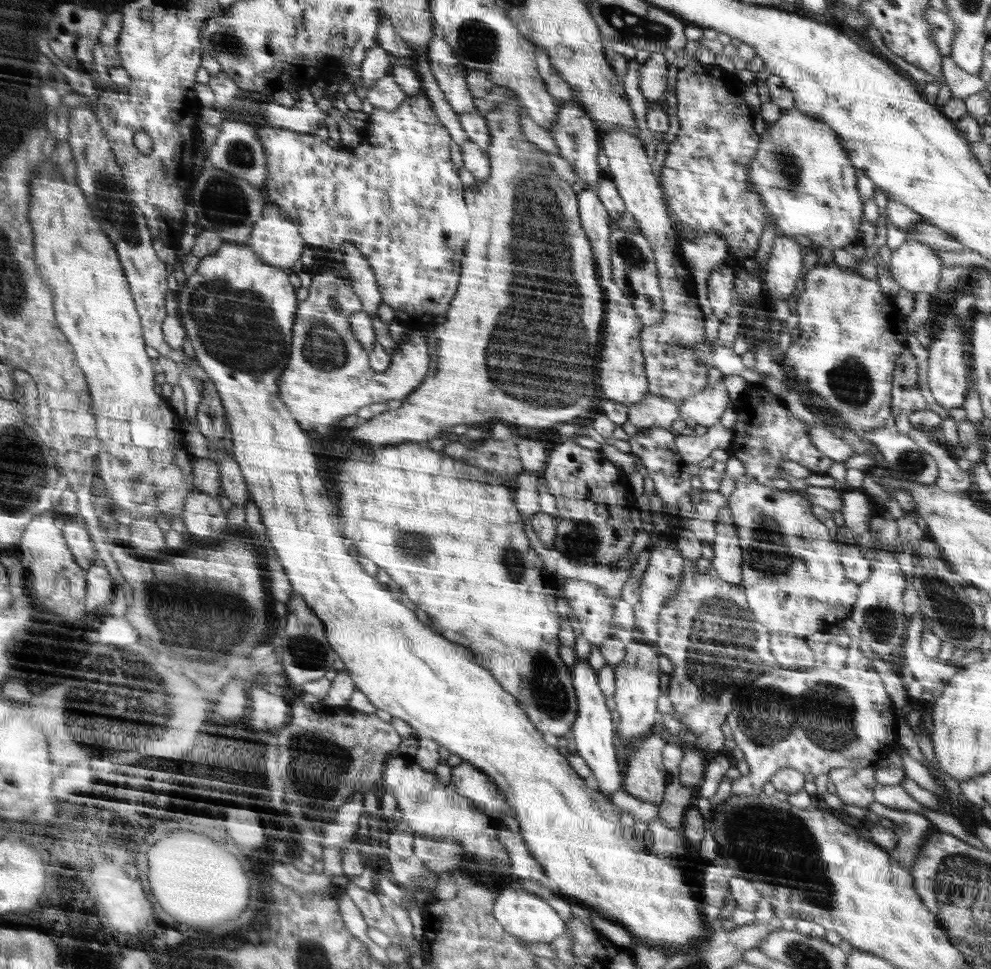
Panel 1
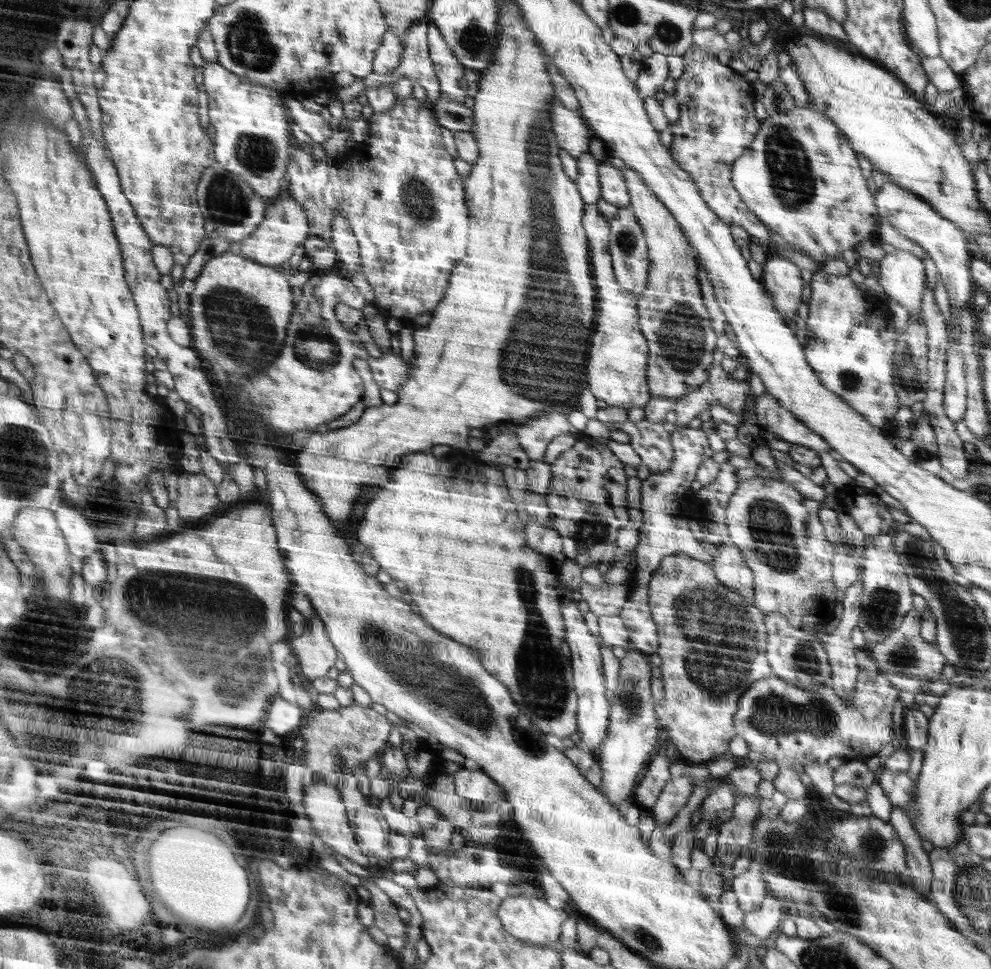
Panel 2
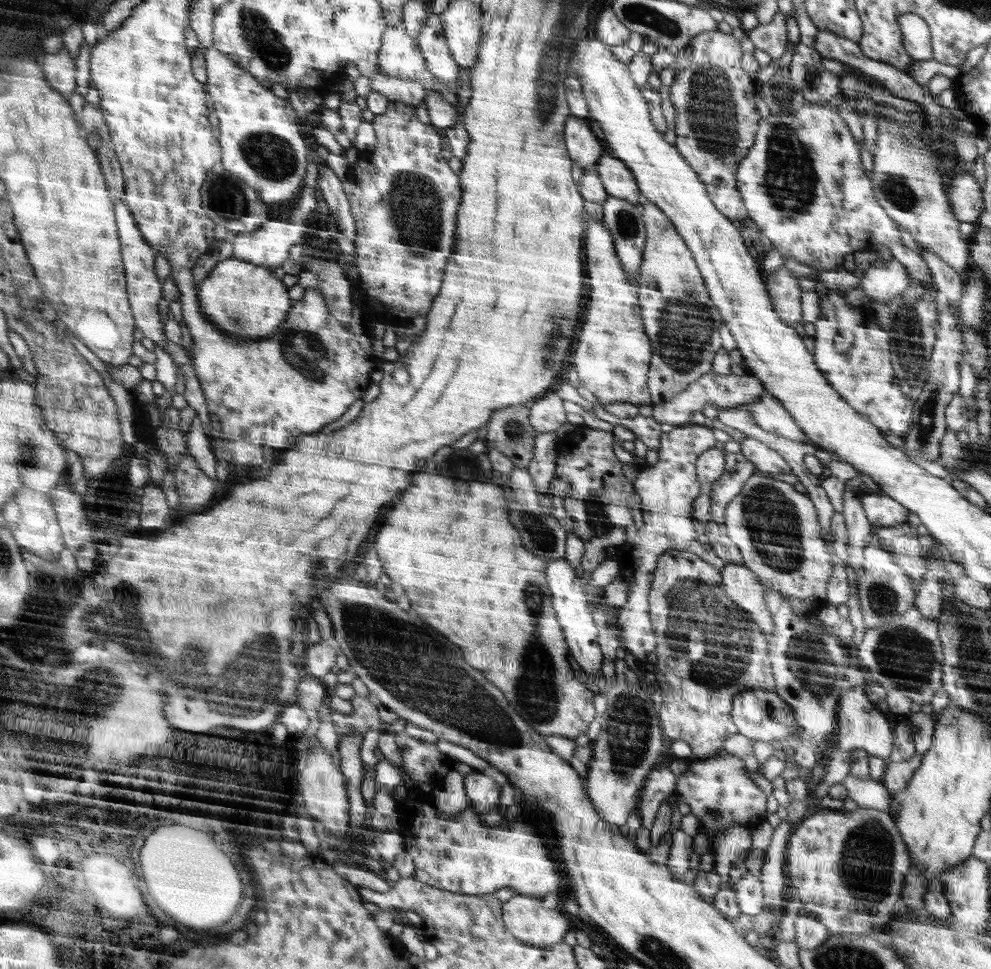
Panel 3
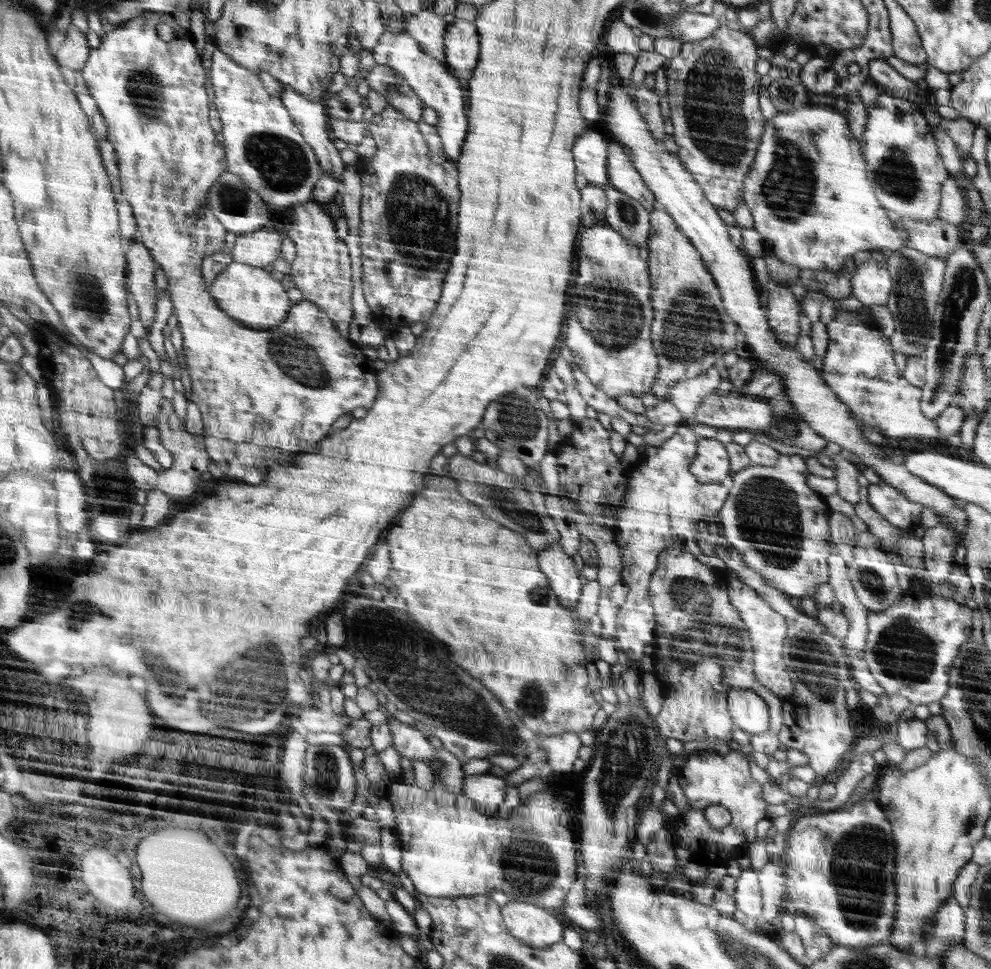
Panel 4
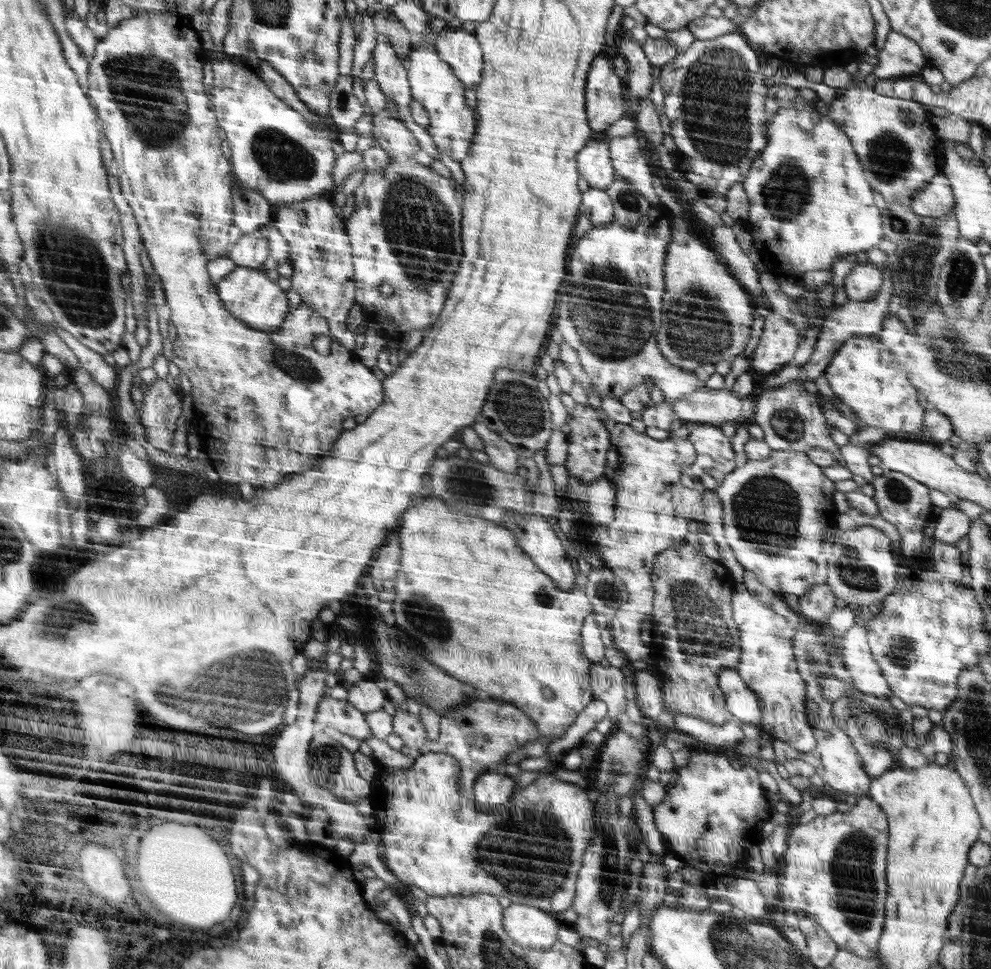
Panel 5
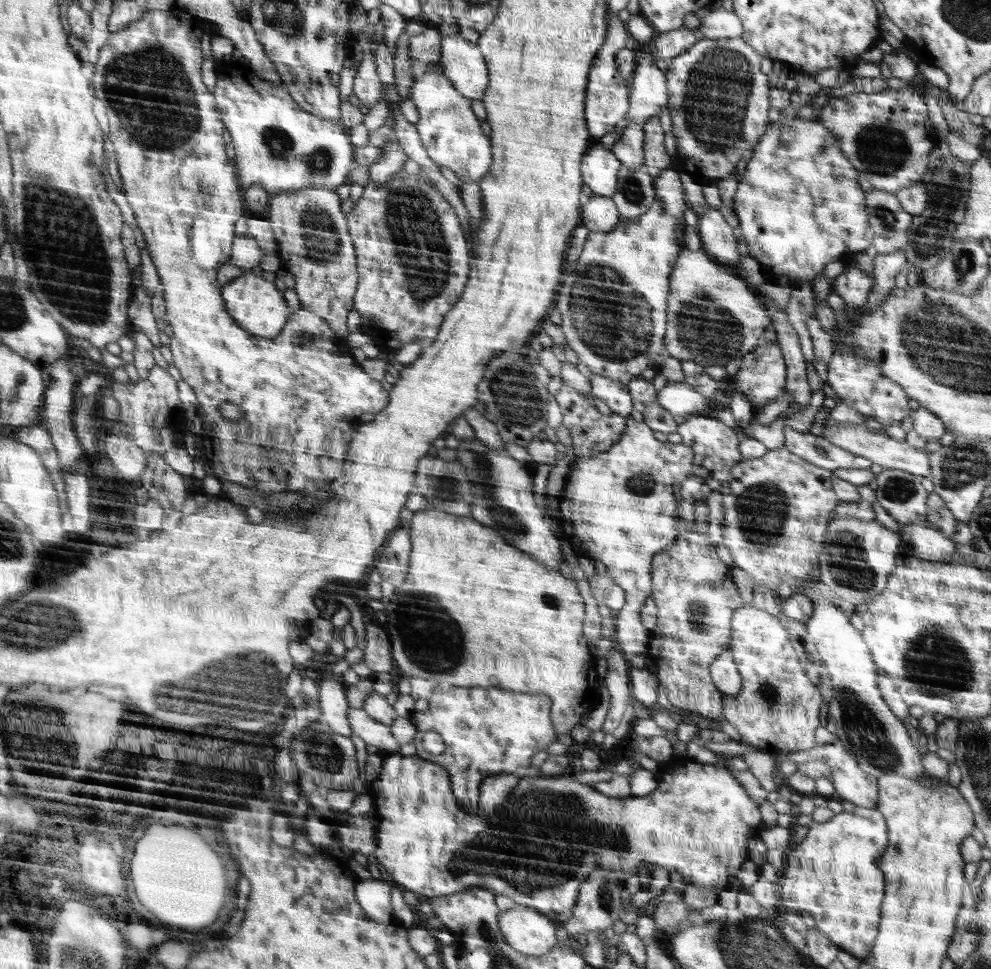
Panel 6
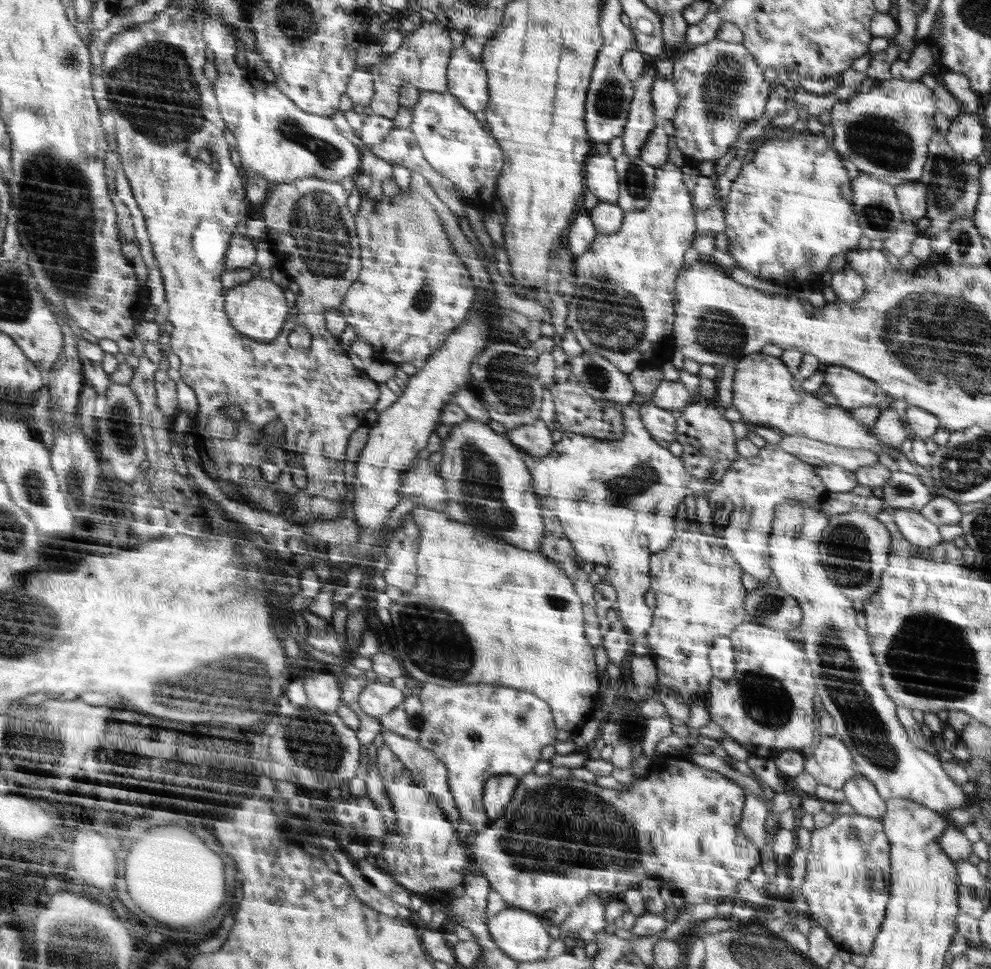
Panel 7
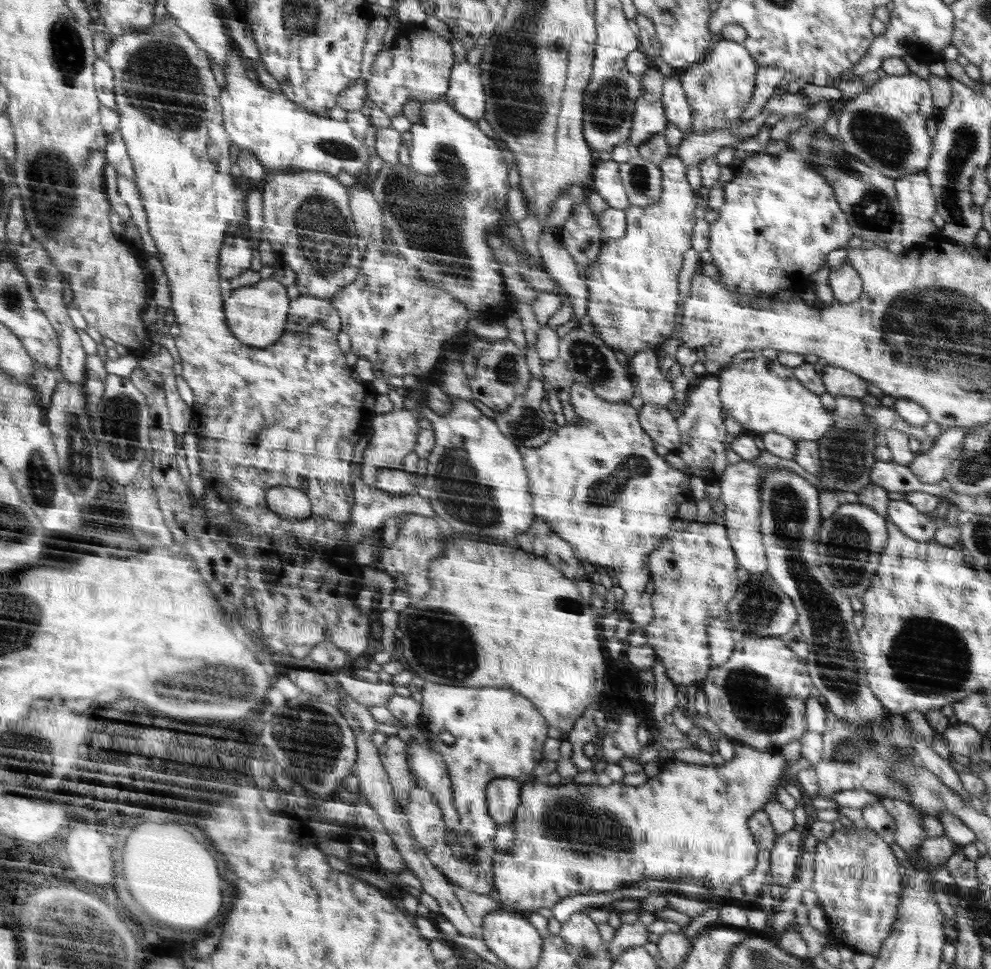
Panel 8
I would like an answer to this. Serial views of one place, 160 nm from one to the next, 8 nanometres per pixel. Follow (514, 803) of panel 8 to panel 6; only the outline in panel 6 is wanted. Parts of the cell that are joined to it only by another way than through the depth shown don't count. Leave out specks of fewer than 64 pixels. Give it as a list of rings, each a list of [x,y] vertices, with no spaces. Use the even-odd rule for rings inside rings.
[[[504,774],[494,779],[488,778],[488,782],[484,782],[479,788],[479,807],[484,816],[492,814],[514,792],[519,780],[514,774]]]

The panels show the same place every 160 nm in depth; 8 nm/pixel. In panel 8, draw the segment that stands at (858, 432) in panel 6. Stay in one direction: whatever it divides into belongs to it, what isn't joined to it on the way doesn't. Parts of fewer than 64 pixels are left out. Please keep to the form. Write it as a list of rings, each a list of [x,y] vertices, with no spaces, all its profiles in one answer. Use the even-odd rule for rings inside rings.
[[[755,356],[742,364],[727,364],[717,374],[724,413],[732,415],[746,433],[777,432],[794,440],[820,440],[836,423],[835,411],[824,410],[818,395],[794,378],[794,370],[778,360]]]

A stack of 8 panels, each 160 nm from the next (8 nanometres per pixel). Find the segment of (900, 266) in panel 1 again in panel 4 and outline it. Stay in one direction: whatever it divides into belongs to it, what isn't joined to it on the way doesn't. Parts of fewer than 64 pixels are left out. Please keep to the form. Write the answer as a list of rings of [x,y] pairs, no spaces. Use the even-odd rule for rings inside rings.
[[[870,259],[856,270],[850,280],[852,296],[862,305],[887,305],[894,290],[894,279],[887,270],[886,261]]]

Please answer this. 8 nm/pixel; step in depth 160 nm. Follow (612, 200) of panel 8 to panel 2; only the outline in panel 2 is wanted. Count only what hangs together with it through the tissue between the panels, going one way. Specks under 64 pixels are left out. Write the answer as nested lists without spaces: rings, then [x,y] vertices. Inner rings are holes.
[[[554,99],[549,108],[549,118],[552,118],[551,128],[556,130],[560,149],[564,149],[574,158],[589,151],[592,130],[579,112],[566,108],[560,101]]]

